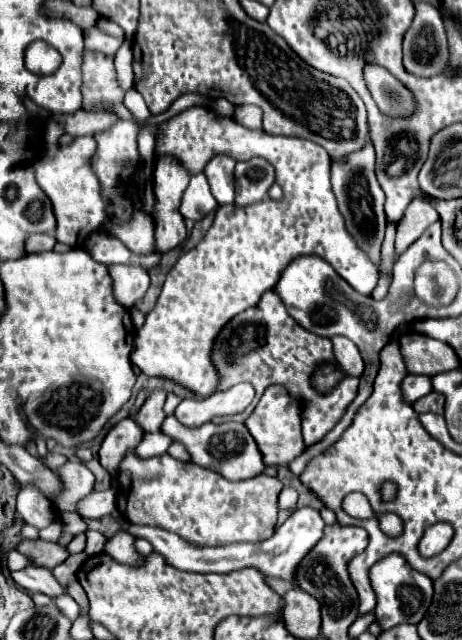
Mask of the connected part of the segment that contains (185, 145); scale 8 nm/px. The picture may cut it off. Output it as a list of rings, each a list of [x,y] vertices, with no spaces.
[[[208,106],[182,110],[180,114],[172,116],[170,120],[160,122],[156,126],[154,138],[156,138],[156,154],[158,156],[162,156],[162,154],[174,156],[184,166],[184,170],[188,170],[188,174],[204,172],[208,158],[212,158],[216,154],[228,154],[236,162],[248,160],[252,156],[260,156],[276,168],[276,176],[280,178],[284,198],[278,201],[267,199],[245,207],[234,206],[234,204],[218,207],[218,212],[217,210],[215,212],[214,224],[210,226],[208,234],[204,236],[204,240],[200,244],[180,257],[166,278],[154,310],[146,316],[144,326],[138,328],[138,332],[136,332],[132,362],[140,368],[142,374],[146,374],[150,378],[164,378],[164,380],[176,382],[176,384],[192,390],[200,398],[214,394],[218,376],[212,366],[210,352],[212,352],[212,342],[214,342],[216,334],[232,316],[258,304],[260,296],[276,284],[280,272],[296,256],[316,254],[316,256],[326,258],[332,264],[332,268],[353,289],[365,296],[371,295],[377,286],[379,273],[366,253],[356,246],[352,234],[348,234],[348,230],[344,226],[344,218],[342,218],[342,214],[336,206],[336,198],[330,190],[330,156],[322,146],[318,146],[312,140],[302,140],[302,138],[292,138],[292,136],[288,136],[288,138],[272,136],[272,134],[266,134],[264,130],[250,130],[228,116],[216,114]]]

